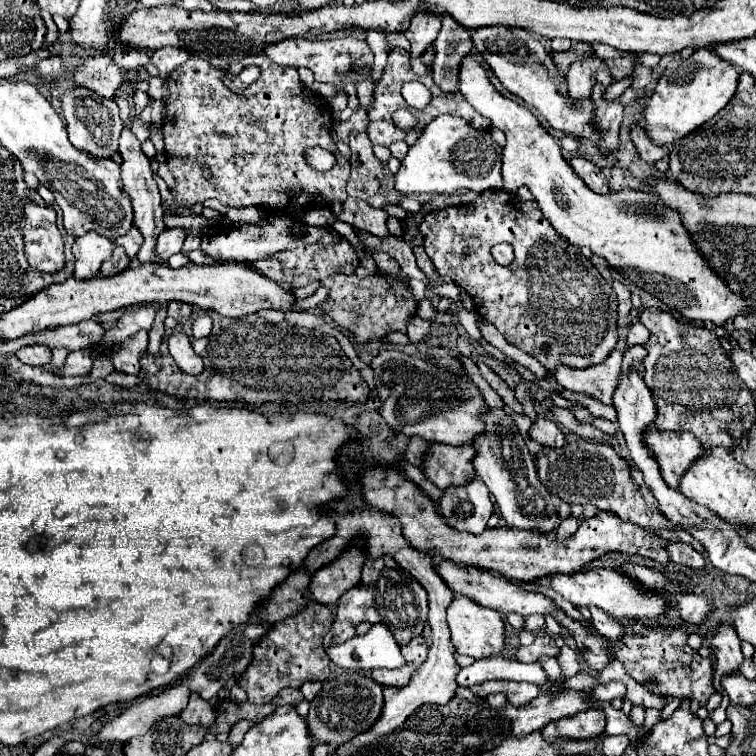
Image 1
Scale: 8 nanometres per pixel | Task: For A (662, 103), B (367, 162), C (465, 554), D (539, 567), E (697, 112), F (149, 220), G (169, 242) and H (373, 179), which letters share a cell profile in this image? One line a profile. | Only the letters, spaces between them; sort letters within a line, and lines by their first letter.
A E
B H
C D
F
G

